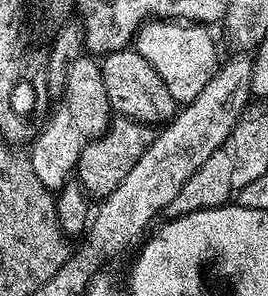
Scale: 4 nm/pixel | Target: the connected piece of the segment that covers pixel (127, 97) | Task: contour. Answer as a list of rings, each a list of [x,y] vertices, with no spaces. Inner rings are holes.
[[[124,49],[109,53],[102,56],[99,68],[101,69],[101,77],[105,80],[105,91],[109,93],[109,105],[116,116],[148,125],[166,125],[175,118],[177,104],[173,93],[169,93],[165,81],[161,81],[161,73],[157,73],[157,69],[153,69],[153,65],[149,65],[149,61],[145,61],[145,57],[141,57],[139,51]]]

